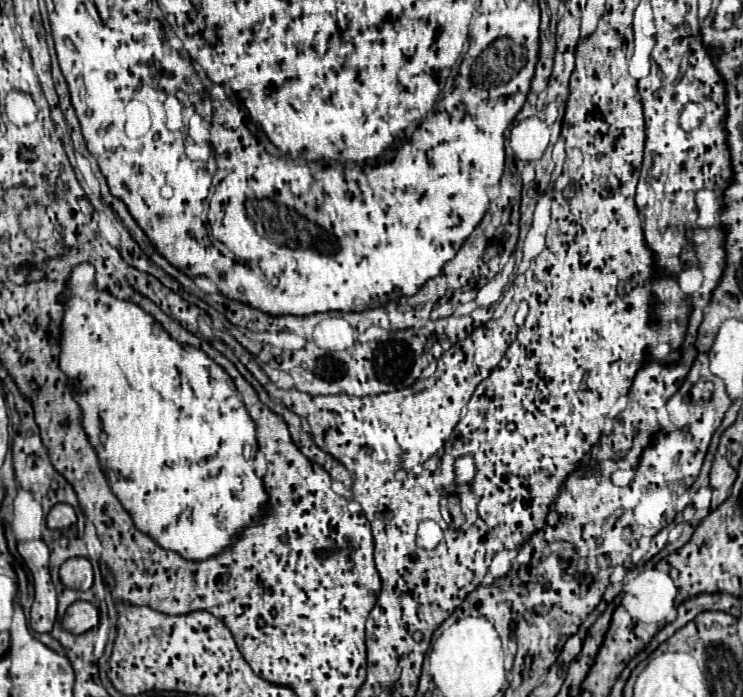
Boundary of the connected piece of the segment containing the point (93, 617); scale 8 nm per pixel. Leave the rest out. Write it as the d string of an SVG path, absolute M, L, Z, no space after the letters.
M75 601L67 607L67 613L63 617L63 629L81 635L93 627L99 625L99 611L89 601Z

